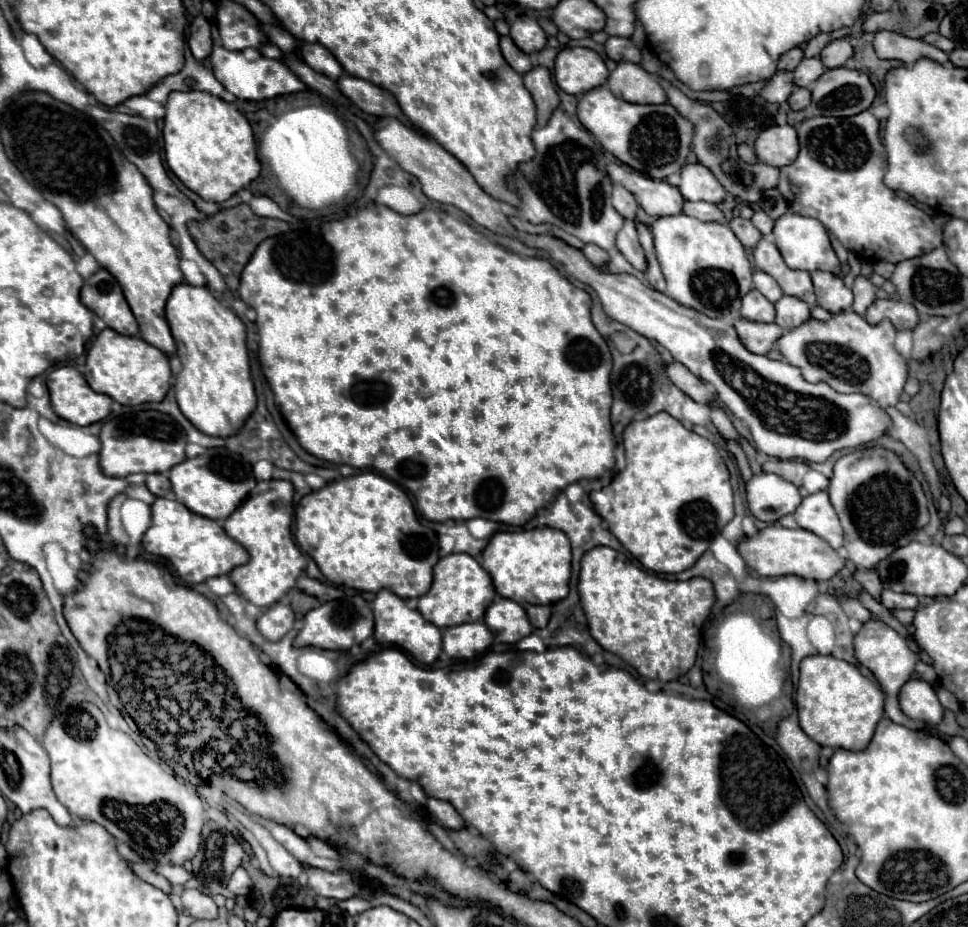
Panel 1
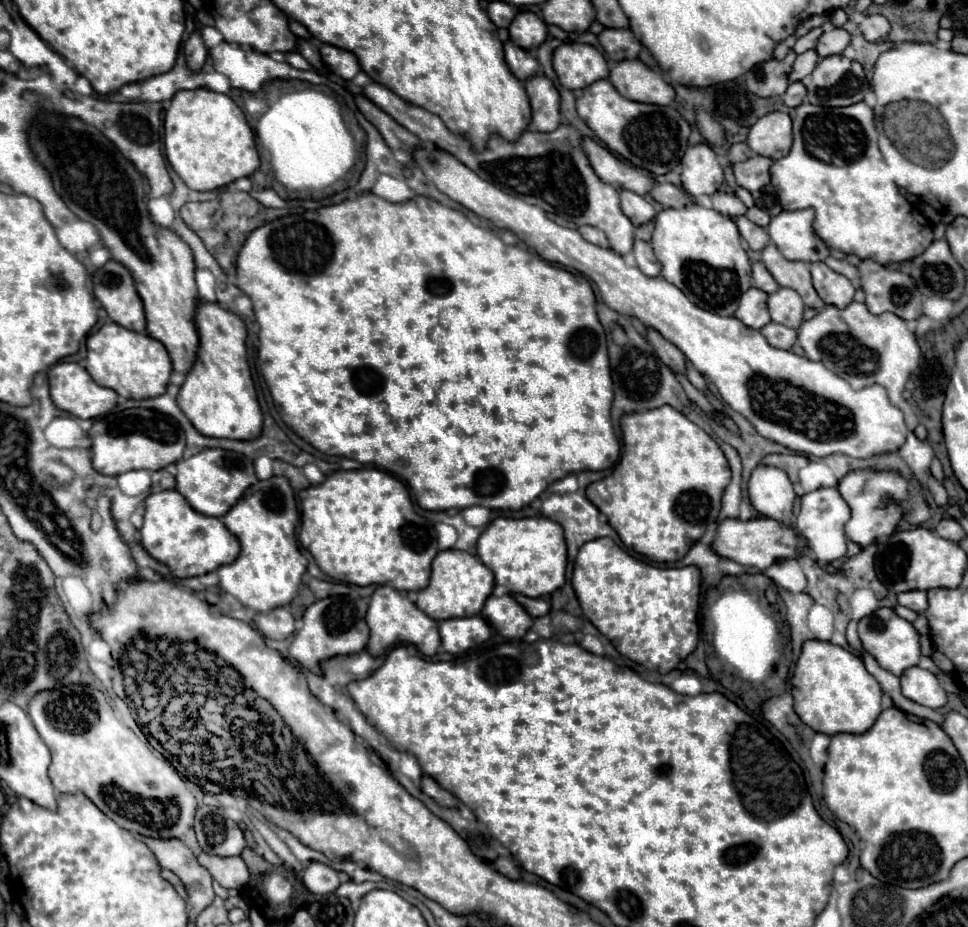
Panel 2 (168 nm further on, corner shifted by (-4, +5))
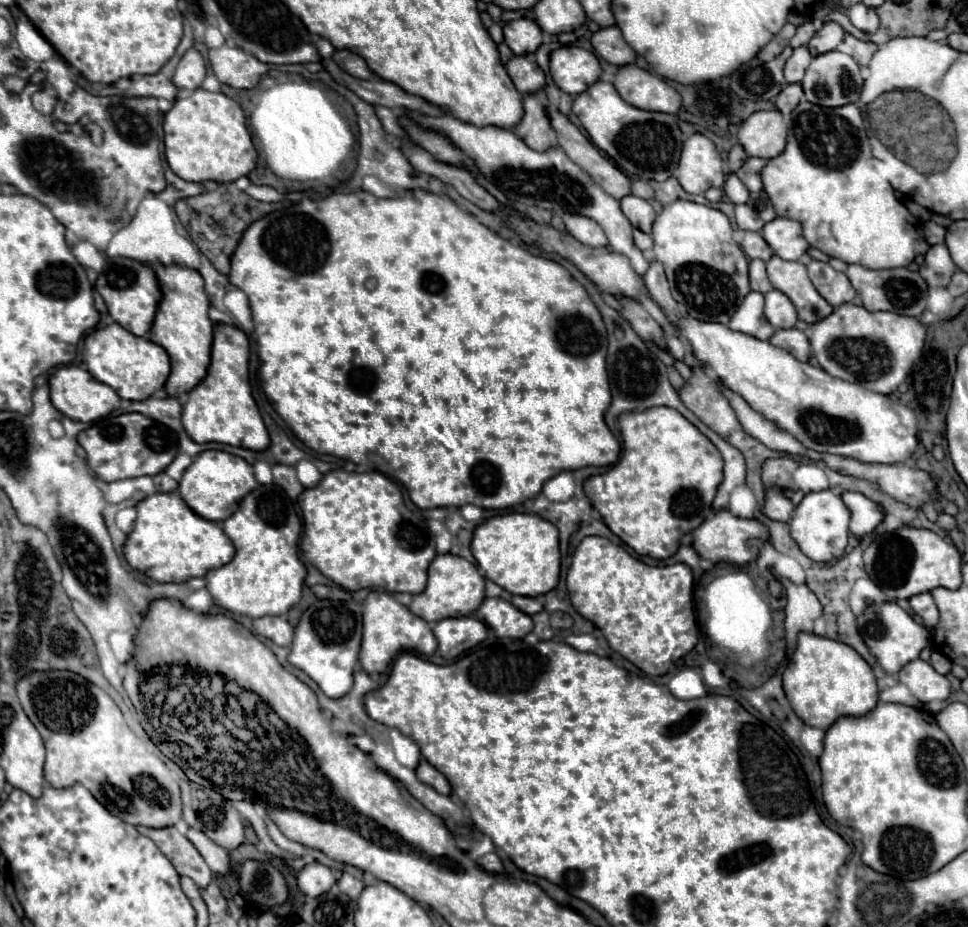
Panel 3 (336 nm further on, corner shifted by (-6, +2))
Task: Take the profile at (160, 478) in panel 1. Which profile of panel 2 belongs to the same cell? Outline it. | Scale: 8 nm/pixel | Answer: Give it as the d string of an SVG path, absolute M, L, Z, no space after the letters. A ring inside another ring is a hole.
M166 470L152 472L152 492L162 492L162 490L168 490L174 486L176 486L176 480L170 472L166 472Z

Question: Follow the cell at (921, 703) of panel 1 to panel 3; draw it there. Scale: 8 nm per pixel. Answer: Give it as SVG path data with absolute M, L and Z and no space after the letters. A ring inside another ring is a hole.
M914 659L906 667L902 667L898 679L922 703L936 699L944 701L950 695L950 681L938 671L934 671L934 667L928 661L922 659Z

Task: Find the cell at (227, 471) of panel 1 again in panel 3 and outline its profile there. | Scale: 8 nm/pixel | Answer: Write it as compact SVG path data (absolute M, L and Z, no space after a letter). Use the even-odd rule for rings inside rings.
M210 449L194 457L194 463L184 471L178 493L194 513L210 521L224 521L238 509L240 501L256 487L258 481L252 473L252 465L248 465L242 457Z

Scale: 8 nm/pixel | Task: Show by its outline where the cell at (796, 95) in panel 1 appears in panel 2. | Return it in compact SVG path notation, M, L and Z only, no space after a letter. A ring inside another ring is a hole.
M792 82L784 94L784 104L790 108L800 106L806 100L806 86L802 82Z

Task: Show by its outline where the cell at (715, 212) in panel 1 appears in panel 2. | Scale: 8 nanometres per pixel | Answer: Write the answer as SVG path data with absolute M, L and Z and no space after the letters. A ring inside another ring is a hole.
M656 184L650 194L664 208L684 208L684 206L692 204L692 200L684 194L684 190L674 184Z

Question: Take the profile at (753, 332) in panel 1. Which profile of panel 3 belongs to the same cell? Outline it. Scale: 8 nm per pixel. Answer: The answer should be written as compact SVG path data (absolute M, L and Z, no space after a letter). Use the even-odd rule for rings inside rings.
M778 329L774 333L774 337L770 339L770 343L774 347L782 347L784 351L792 353L798 361L808 361L810 357L810 341L808 341L808 335L804 331L798 331L798 329Z

